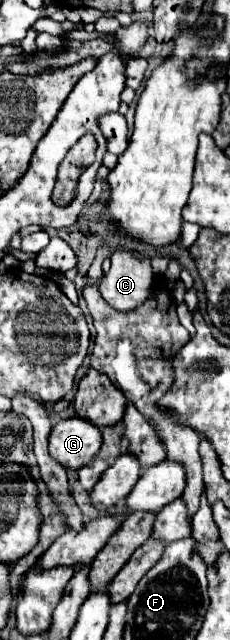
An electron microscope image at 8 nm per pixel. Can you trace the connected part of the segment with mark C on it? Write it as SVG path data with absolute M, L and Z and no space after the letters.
M118 250L112 254L112 268L100 280L102 298L118 312L130 312L150 296L154 288L154 274L150 260L138 260L132 252Z

